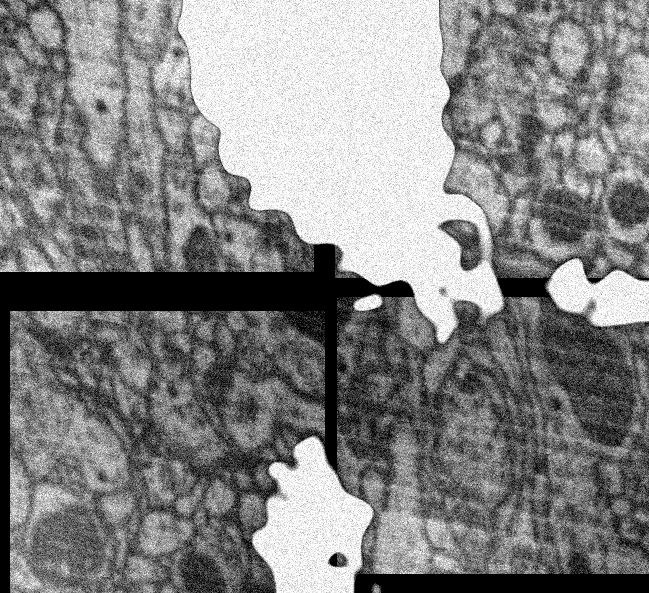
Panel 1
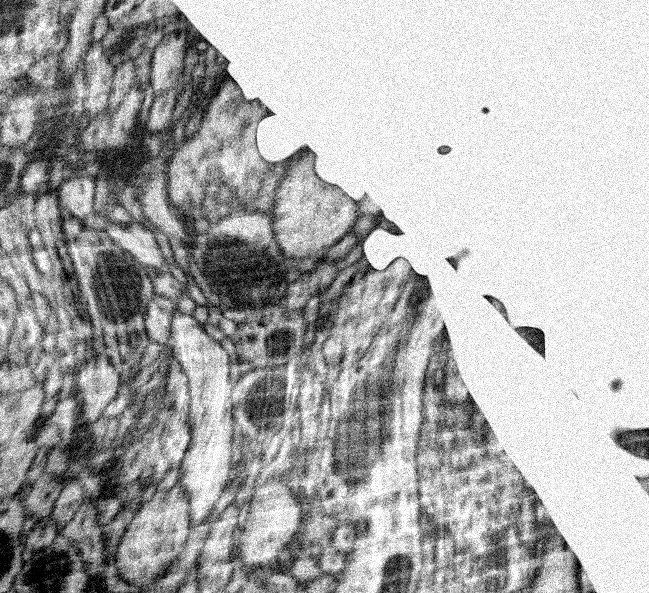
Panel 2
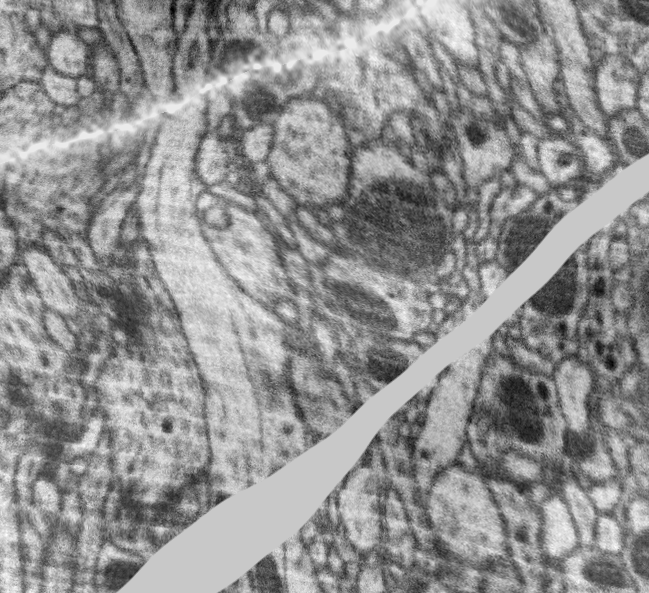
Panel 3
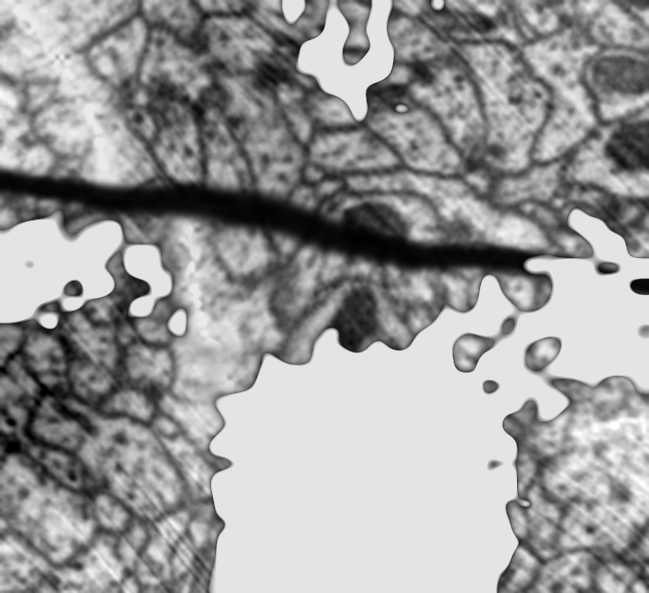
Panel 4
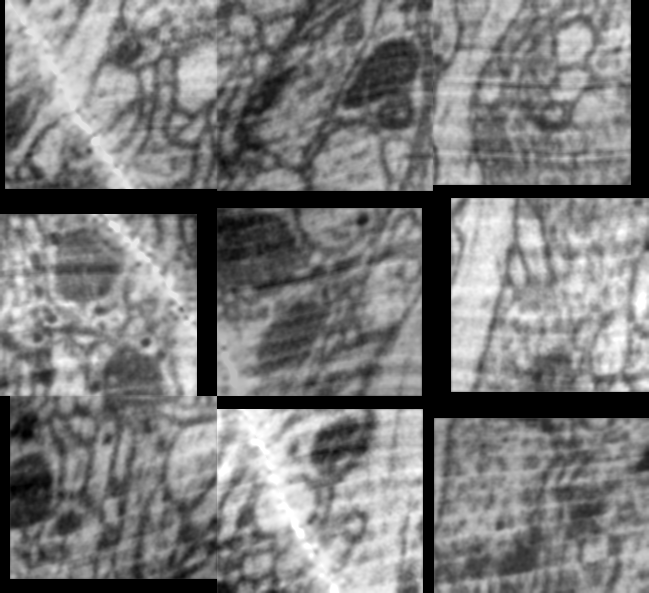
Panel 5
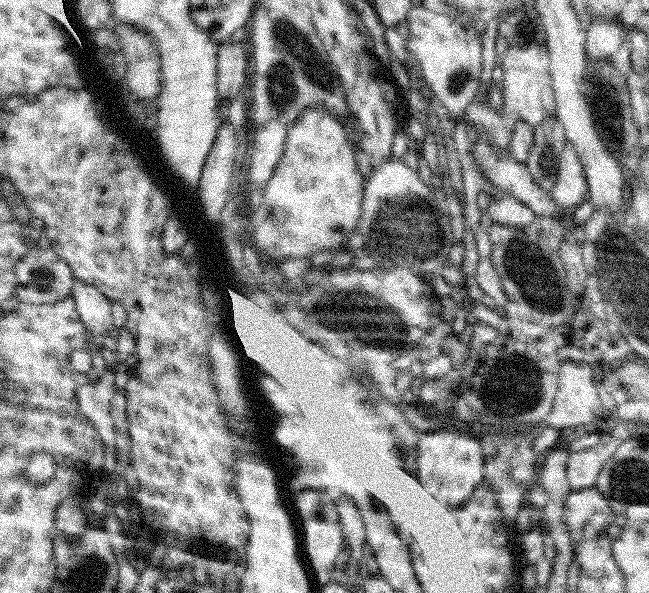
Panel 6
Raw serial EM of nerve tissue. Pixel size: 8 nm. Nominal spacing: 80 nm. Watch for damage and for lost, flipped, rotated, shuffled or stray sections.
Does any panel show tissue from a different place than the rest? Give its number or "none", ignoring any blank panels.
4

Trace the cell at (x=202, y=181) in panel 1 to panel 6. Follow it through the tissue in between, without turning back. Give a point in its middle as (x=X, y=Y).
(x=215, y=177)

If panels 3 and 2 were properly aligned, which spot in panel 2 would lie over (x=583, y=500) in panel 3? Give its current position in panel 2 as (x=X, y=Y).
(x=67, y=499)

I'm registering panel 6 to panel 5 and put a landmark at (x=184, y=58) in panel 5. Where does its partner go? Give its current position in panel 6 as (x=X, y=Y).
(x=467, y=36)

